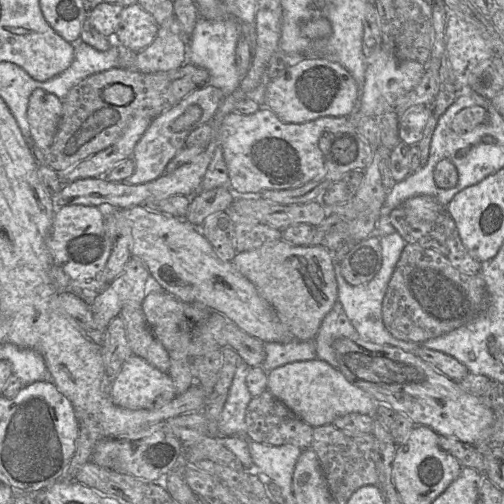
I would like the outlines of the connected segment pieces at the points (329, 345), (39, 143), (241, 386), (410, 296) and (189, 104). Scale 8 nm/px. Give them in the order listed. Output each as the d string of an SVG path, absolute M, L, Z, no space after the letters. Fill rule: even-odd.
M336 303L322 320L313 339L317 359L323 360L338 369L334 353L334 342L339 338L358 338L356 330L349 321L342 305Z
M41 88L35 89L27 107L27 121L34 146L46 150L51 145L62 113L62 100Z
M242 361L236 370L218 421L220 436L246 435L245 413L252 399L246 385L246 376L250 369L251 366Z
M406 243L389 280L382 302L382 322L389 333L400 340L423 342L447 334L486 312L489 293L481 274L467 274L456 268L440 252Z
M207 84L187 95L169 110L153 118L145 133L135 145L130 157L134 162L134 171L126 182L137 185L153 181L162 176L166 172L168 163L186 146L190 132L213 120L225 95L219 88Z

